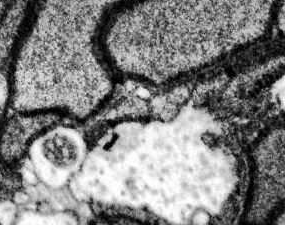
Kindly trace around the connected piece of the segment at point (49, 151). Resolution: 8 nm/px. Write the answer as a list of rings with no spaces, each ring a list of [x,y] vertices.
[[[56,124],[52,128],[48,128],[46,132],[34,136],[30,140],[30,146],[28,146],[26,154],[32,160],[32,168],[34,168],[36,176],[40,180],[52,184],[52,188],[58,190],[58,188],[68,186],[72,174],[76,174],[82,168],[84,156],[88,154],[88,140],[84,138],[84,134],[78,128]]]

